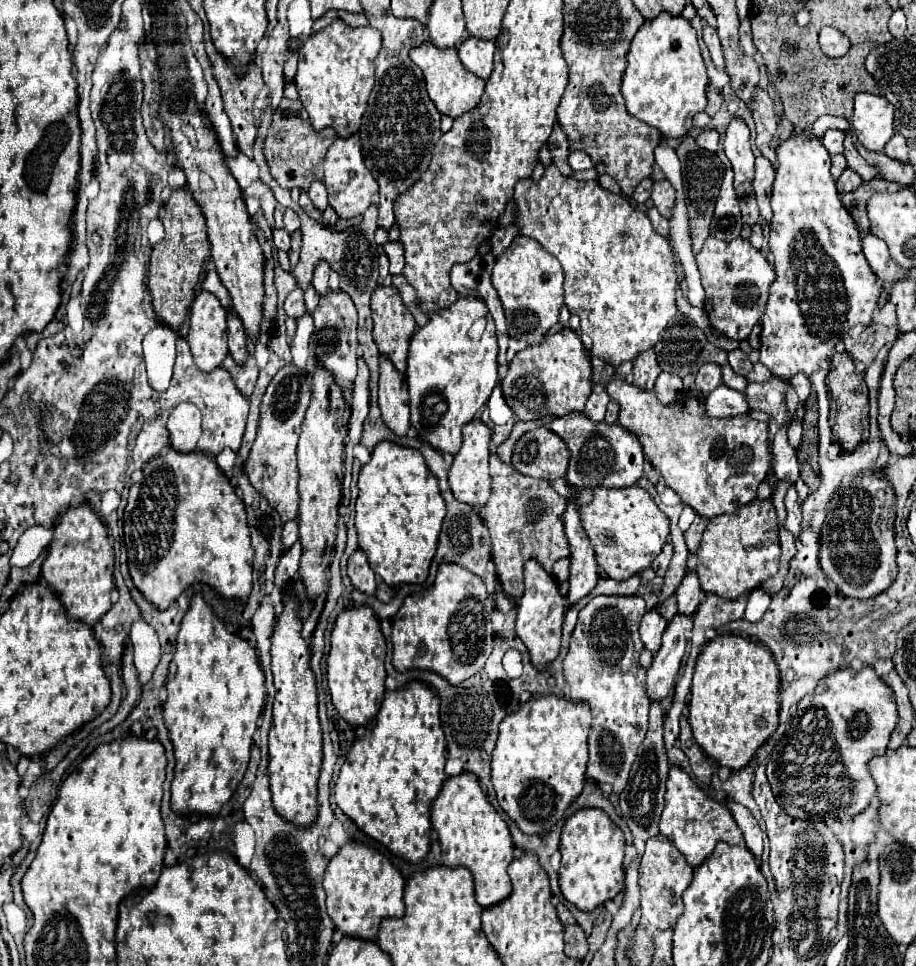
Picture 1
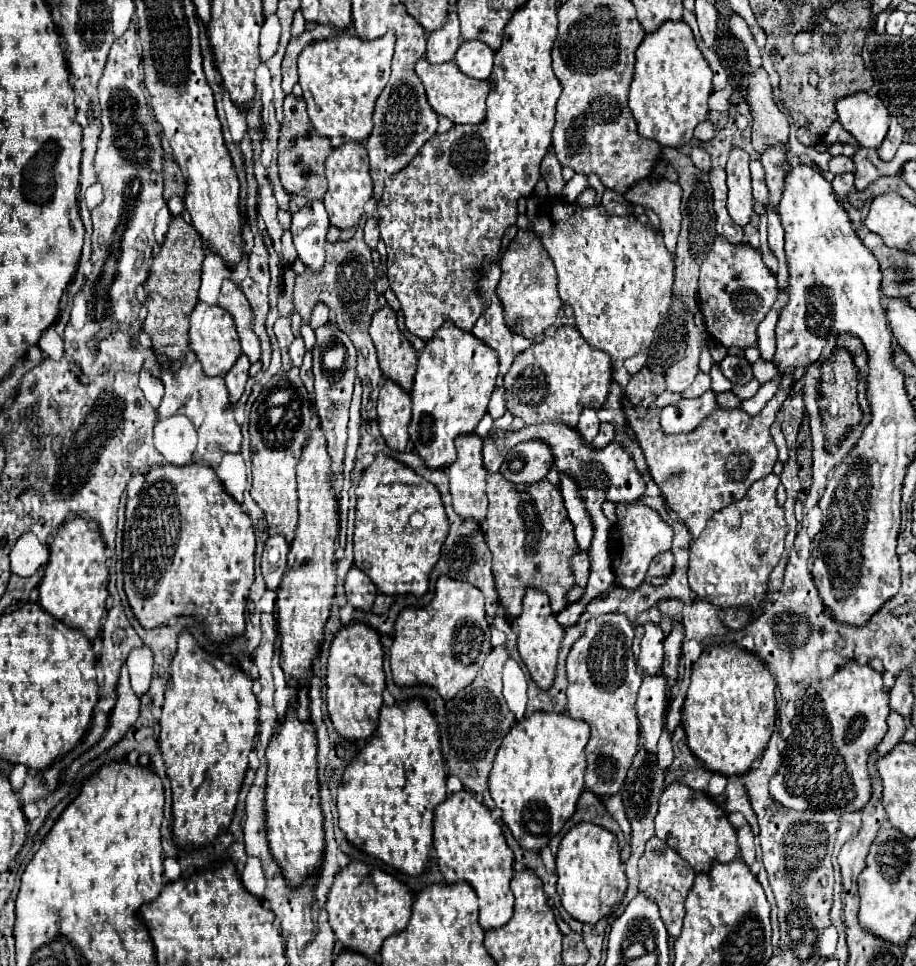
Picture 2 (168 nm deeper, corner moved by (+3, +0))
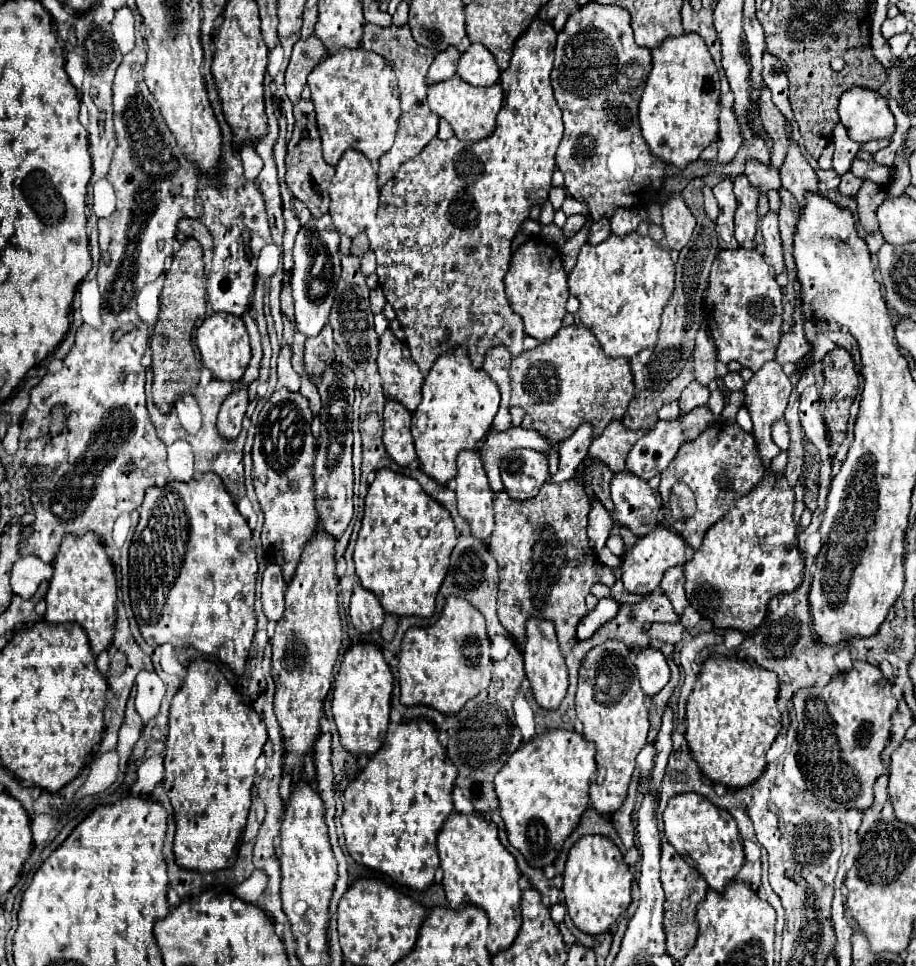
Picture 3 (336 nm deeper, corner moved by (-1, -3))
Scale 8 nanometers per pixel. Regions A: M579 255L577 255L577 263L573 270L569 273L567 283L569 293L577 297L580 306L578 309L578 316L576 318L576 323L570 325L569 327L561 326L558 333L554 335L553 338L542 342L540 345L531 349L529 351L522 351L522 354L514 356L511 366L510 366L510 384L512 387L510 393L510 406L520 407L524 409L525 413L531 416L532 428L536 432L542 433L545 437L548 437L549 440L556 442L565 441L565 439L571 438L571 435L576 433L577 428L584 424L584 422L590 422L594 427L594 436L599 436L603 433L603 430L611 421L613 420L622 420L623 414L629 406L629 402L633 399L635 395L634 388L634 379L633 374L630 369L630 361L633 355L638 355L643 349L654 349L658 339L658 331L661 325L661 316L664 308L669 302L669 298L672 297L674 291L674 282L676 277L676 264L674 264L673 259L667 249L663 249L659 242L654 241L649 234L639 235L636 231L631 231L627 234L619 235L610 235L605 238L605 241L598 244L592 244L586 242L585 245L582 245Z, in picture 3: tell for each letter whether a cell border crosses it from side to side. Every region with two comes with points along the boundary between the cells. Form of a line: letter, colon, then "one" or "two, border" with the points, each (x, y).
A: two, border (576, 322), (589, 329), (598, 345), (607, 354), (614, 357), (625, 357), (628, 360)

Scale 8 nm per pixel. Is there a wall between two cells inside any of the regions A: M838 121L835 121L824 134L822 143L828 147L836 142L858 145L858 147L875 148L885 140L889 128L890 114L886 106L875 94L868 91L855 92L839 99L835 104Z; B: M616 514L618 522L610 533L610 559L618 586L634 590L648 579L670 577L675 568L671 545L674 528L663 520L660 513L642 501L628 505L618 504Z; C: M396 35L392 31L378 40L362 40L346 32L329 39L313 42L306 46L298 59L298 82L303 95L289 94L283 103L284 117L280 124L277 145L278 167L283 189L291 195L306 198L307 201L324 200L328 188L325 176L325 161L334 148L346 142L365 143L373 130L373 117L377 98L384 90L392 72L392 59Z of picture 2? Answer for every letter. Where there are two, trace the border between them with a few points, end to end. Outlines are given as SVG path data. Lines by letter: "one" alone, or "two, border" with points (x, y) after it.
A: two, border (838, 121), (848, 133), (858, 144)
B: two, border (671, 551), (668, 550), (658, 554), (650, 562), (647, 568), (647, 579)
C: two, border (302, 96), (307, 115), (314, 130), (323, 135), (330, 142), (333, 149)

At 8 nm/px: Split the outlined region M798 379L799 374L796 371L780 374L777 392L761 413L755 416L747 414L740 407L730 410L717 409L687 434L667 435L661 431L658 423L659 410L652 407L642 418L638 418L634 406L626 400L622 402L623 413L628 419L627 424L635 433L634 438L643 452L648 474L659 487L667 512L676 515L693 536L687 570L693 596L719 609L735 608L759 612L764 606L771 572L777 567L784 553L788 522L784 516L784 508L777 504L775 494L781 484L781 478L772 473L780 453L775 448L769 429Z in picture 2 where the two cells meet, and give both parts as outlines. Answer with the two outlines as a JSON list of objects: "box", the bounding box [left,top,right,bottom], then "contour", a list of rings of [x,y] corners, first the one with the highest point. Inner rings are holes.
[{"box":[622,371,798,539],"contour":[[[796,371],[780,374],[777,392],[755,416],[740,407],[717,409],[687,434],[667,435],[658,423],[659,410],[652,407],[642,418],[638,418],[634,406],[626,400],[622,402],[627,424],[635,433],[634,438],[643,452],[648,474],[659,487],[667,512],[676,515],[682,525],[689,528],[693,539],[702,534],[714,514],[741,500],[754,482],[772,474],[780,453],[775,448],[769,429],[798,379]]]},{"box":[687,473,788,613],"contour":[[[774,473],[754,482],[741,500],[725,506],[714,514],[711,521],[705,525],[702,534],[693,539],[693,543],[689,547],[687,576],[694,598],[705,600],[719,609],[748,609],[757,613],[763,608],[770,584],[770,575],[784,553],[784,540],[788,533],[784,508],[777,504],[775,494],[779,484],[781,484],[781,478]]]}]

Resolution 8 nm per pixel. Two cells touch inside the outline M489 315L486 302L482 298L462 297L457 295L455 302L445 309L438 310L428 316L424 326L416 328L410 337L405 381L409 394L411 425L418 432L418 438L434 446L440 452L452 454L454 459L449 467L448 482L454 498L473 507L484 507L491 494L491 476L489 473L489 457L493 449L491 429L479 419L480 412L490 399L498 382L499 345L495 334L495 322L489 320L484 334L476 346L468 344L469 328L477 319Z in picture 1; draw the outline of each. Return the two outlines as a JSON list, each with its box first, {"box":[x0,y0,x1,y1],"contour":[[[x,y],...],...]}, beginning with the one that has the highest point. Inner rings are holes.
[{"box":[405,295,499,455],"contour":[[[457,295],[455,302],[445,309],[438,310],[428,316],[428,322],[424,326],[416,328],[410,337],[405,381],[409,394],[411,411],[411,425],[418,432],[418,438],[434,446],[440,452],[448,452],[455,455],[462,445],[462,428],[471,420],[479,418],[480,412],[490,399],[494,387],[498,382],[499,345],[495,334],[495,322],[489,320],[484,334],[476,346],[468,344],[469,328],[477,319],[489,315],[486,302],[482,298],[462,297]]]},{"box":[448,418,493,507],"contour":[[[475,418],[463,426],[461,433],[463,442],[458,453],[453,455],[454,462],[448,472],[450,489],[452,489],[454,498],[459,502],[465,502],[473,507],[484,507],[491,496],[491,476],[489,473],[489,457],[493,449],[491,429],[481,419]]]}]

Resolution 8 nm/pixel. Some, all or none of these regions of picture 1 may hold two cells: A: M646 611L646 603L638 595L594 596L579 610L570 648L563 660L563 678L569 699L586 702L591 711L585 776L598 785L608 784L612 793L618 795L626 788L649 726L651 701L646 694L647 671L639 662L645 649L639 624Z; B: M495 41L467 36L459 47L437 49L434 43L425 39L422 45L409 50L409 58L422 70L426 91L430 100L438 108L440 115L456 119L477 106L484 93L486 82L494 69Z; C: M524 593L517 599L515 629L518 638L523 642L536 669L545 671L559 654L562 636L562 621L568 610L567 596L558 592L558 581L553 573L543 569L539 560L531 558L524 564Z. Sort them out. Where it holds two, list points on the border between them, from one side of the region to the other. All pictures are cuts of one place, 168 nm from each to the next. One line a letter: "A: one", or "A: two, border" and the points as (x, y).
A: one
B: two, border (458, 48), (456, 50), (461, 63), (469, 71), (484, 80)
C: one

